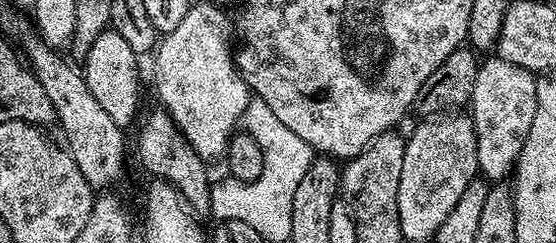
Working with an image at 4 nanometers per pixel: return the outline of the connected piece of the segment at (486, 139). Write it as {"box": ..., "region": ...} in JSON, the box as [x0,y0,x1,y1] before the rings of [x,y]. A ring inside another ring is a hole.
{"box":[468,57,536,184],"region":[[[490,57],[476,72],[476,88],[472,88],[468,117],[474,122],[481,177],[498,184],[511,177],[524,148],[524,140],[528,140],[528,128],[532,128],[532,116],[536,116],[536,78],[528,70],[508,64],[508,60]]]}

